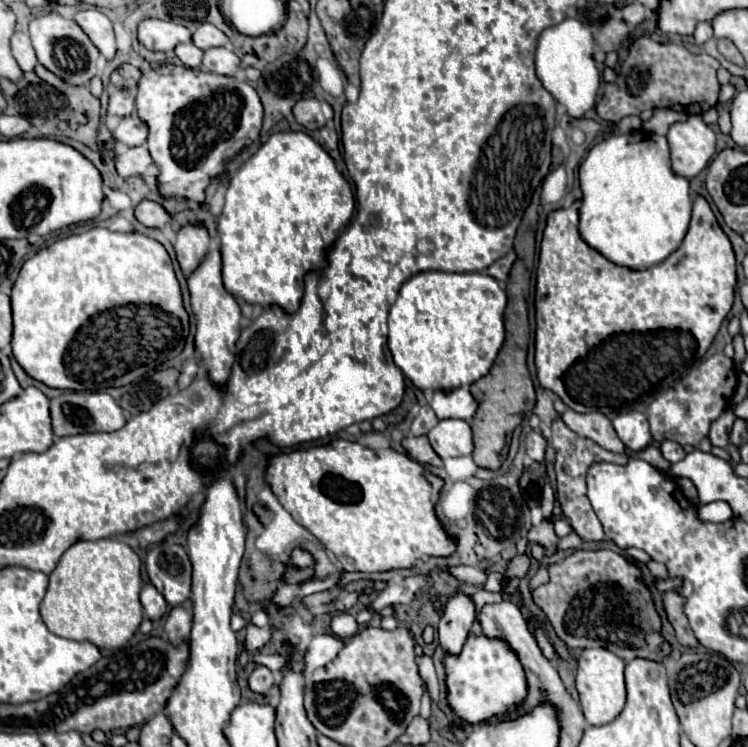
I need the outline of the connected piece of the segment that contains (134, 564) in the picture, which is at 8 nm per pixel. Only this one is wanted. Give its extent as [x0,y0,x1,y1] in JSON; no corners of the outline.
[40,537,144,649]

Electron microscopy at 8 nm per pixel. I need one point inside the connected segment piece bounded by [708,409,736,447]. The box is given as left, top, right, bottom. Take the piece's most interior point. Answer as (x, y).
(720, 431)

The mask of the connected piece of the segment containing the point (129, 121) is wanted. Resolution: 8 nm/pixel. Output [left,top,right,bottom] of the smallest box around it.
[112,115,148,147]

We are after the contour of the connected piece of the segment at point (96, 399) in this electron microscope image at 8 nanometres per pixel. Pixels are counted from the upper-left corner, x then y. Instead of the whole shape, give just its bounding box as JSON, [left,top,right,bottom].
[50,391,126,437]

